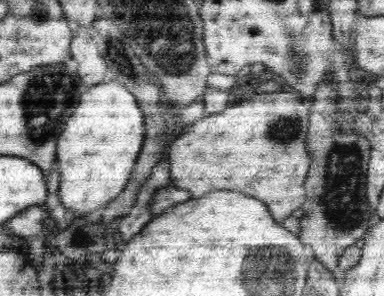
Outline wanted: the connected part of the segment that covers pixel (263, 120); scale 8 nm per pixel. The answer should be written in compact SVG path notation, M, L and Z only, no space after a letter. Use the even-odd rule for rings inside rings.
M285 88L275 93L244 93L237 103L238 105L232 103L224 112L204 115L172 139L165 154L171 169L170 186L188 191L190 199L198 199L218 189L240 191L248 197L263 201L272 217L281 222L290 217L306 200L304 178L311 162L306 151L309 104L300 94Z

